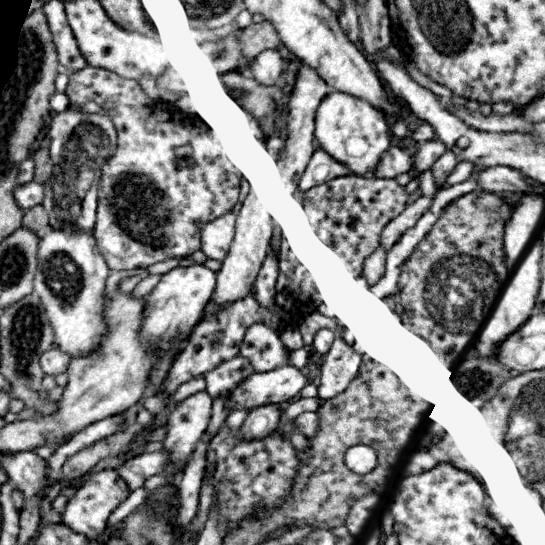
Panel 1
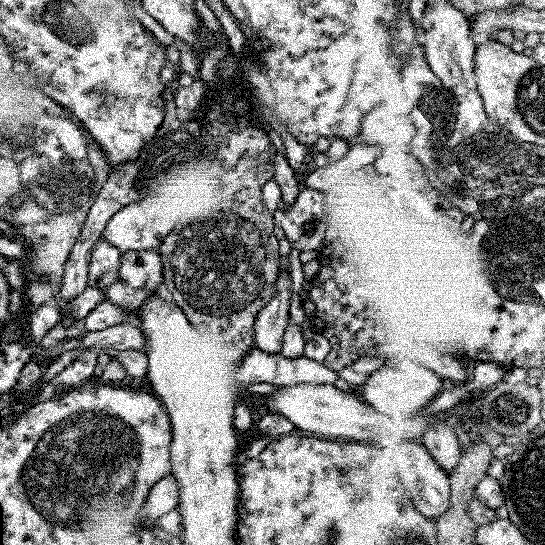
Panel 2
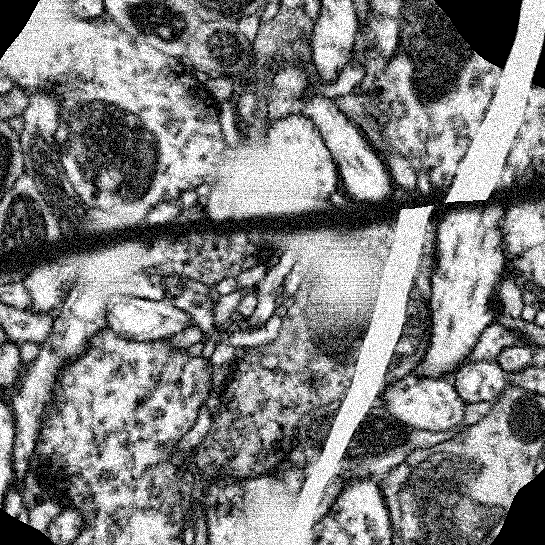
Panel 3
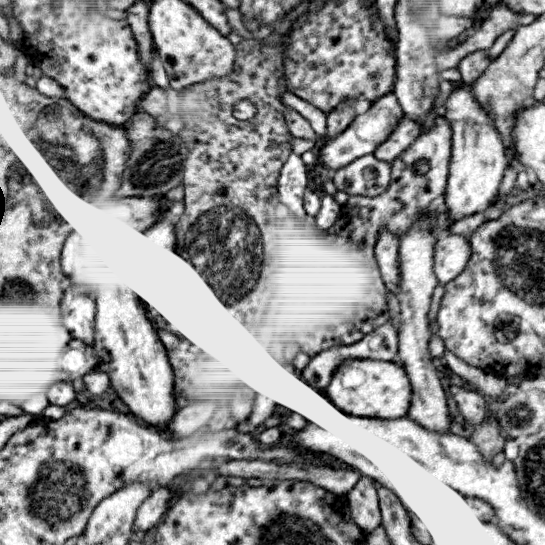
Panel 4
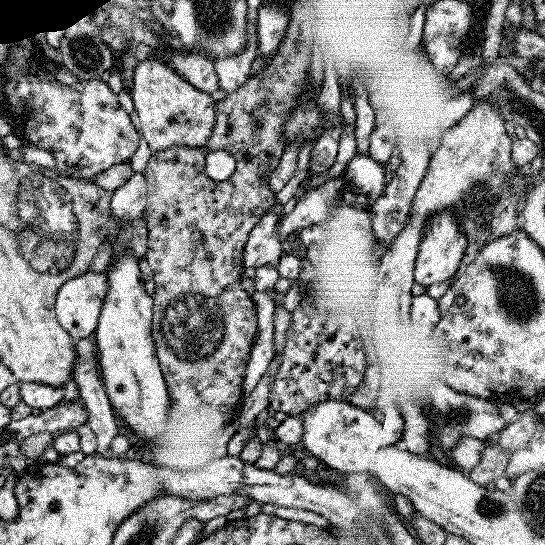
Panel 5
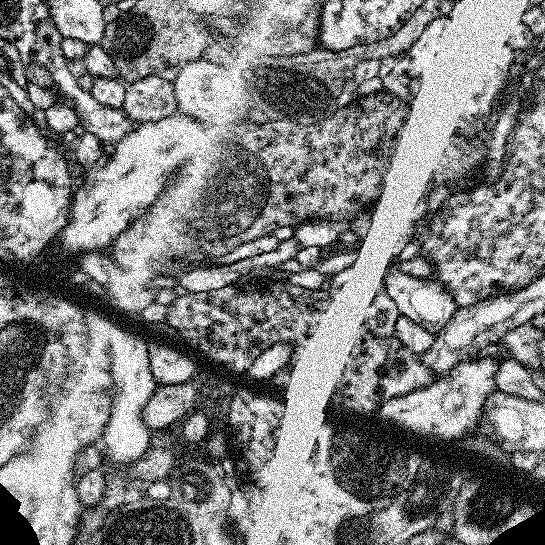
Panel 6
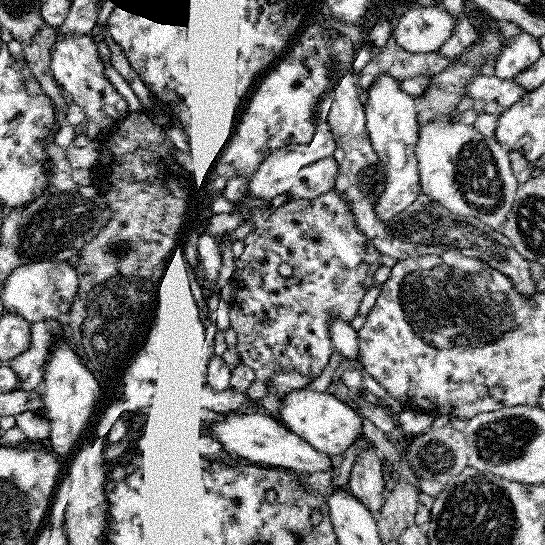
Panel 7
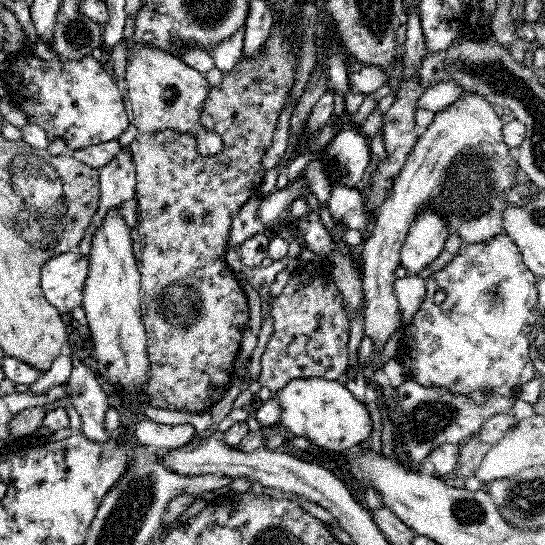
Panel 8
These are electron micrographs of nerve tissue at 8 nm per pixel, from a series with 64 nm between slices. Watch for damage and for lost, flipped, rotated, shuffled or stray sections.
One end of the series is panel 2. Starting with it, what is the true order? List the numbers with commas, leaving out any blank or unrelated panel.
2, 7, 3, 6, 4, 1, 5, 8

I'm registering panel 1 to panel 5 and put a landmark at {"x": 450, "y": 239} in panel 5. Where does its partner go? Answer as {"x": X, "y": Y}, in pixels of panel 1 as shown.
{"x": 169, "y": 297}

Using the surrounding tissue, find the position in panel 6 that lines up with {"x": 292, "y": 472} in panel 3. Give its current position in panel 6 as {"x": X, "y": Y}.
{"x": 364, "y": 83}

